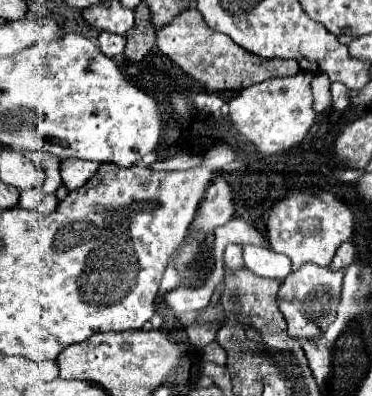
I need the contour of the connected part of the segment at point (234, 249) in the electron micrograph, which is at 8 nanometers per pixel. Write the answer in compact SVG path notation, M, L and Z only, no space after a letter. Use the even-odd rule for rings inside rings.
M228 245L226 251L224 251L224 267L226 269L240 269L244 267L244 261L242 261L242 247L240 245Z

